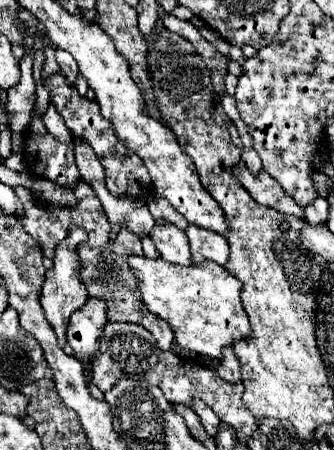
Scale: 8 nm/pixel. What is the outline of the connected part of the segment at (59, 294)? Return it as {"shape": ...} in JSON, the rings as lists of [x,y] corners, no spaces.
{"shape":[[[82,227],[70,229],[68,231],[68,237],[56,247],[54,267],[50,271],[46,271],[46,281],[44,281],[44,287],[42,287],[42,293],[40,293],[40,303],[42,303],[44,313],[46,313],[46,319],[52,323],[52,327],[66,327],[70,315],[74,311],[78,311],[88,301],[86,289],[80,283],[80,279],[78,279],[80,259],[78,259],[78,253],[76,253],[78,243],[80,241],[86,241],[86,237],[88,237],[88,233]]]}

